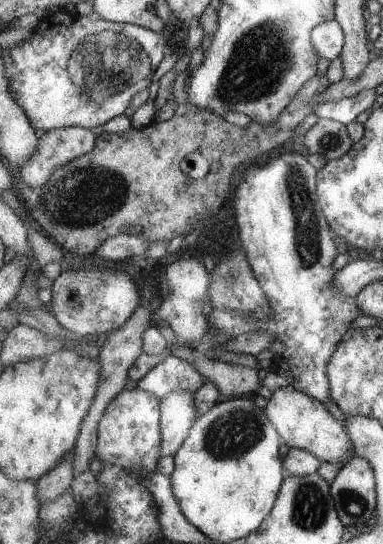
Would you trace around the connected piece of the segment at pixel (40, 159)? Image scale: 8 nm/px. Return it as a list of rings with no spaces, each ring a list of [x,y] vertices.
[[[74,126],[43,133],[37,153],[21,167],[19,177],[29,187],[43,185],[57,167],[95,149],[97,135],[91,129]]]

